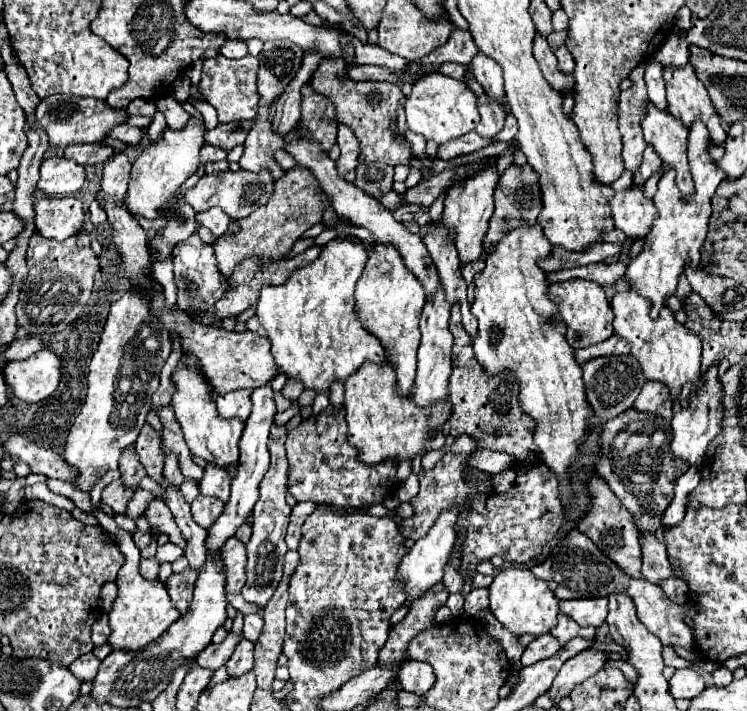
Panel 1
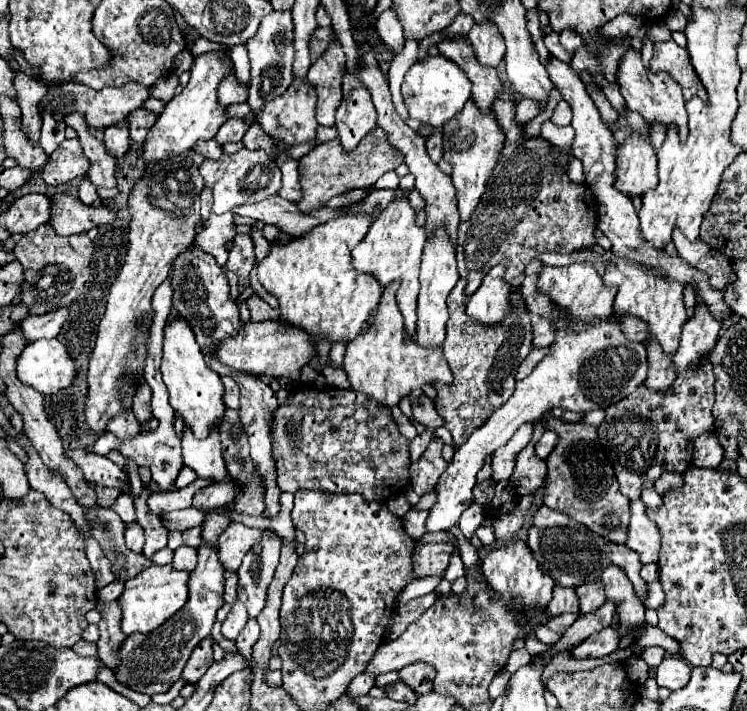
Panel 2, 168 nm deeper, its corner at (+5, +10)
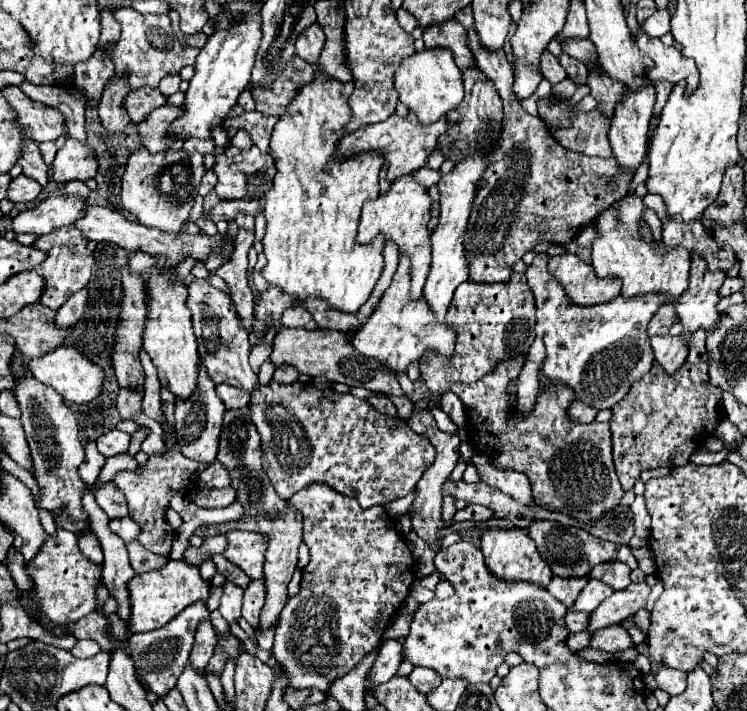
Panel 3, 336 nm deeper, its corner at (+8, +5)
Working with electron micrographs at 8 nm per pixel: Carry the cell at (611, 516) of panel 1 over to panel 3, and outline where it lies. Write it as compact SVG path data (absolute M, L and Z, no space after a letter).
M524 356L512 362L500 362L494 372L486 374L472 386L454 384L452 392L464 402L468 416L468 440L476 450L488 454L498 468L510 468L526 474L532 484L532 498L538 506L562 512L576 522L594 524L602 514L614 510L624 490L616 478L612 464L612 442L608 424L576 424L568 420L566 408L574 400L574 392L560 384L544 380L544 392L538 394L536 408L528 418L514 418L516 410L508 408L508 382L516 380Z

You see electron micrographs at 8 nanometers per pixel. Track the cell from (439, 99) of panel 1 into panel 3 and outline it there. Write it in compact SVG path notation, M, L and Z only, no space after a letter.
M434 48L434 50L422 50L412 56L408 56L398 72L394 74L396 92L400 96L400 102L422 122L428 126L430 122L436 122L438 118L444 118L448 112L460 106L464 98L464 86L462 86L462 72L456 66L452 52L446 48Z

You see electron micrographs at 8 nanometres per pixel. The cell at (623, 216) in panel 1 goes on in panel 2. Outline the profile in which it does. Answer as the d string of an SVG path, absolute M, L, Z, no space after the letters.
M633 131L617 151L617 189L635 197L657 185L657 155L649 133Z

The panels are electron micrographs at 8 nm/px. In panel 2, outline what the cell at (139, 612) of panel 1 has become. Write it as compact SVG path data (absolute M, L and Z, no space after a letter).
M163 565L163 567L149 567L143 569L137 577L125 581L125 591L117 599L117 603L123 609L123 621L121 621L121 631L125 635L131 635L135 631L139 633L149 633L163 625L171 615L175 615L187 601L189 591L187 591L187 581L189 581L189 571L177 571L173 565Z

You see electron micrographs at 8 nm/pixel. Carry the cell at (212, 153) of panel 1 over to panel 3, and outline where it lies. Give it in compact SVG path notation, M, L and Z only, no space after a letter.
M244 112L242 116L228 118L224 124L224 130L228 130L228 128L242 130L244 128L262 152L270 152L270 136L272 136L276 122L278 122L278 118L275 116L264 116L260 112Z

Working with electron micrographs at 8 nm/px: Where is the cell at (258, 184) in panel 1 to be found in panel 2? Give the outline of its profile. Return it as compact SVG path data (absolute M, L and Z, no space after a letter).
M241 149L235 155L223 155L217 161L205 159L203 165L199 167L199 173L205 179L205 185L209 185L213 189L213 197L215 197L213 211L217 215L233 209L233 205L263 201L265 197L275 195L281 189L279 165L261 149L257 149L257 151Z

